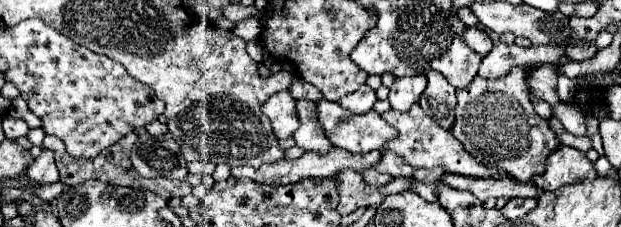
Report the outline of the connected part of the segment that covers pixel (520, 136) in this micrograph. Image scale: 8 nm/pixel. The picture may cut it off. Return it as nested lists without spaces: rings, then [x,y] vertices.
[[[514,68],[510,76],[502,80],[482,80],[476,76],[470,86],[456,92],[456,120],[452,134],[464,144],[468,152],[482,160],[482,164],[510,172],[520,182],[528,182],[532,176],[542,174],[546,158],[562,142],[548,128],[528,98],[528,88],[524,82],[524,72]]]

